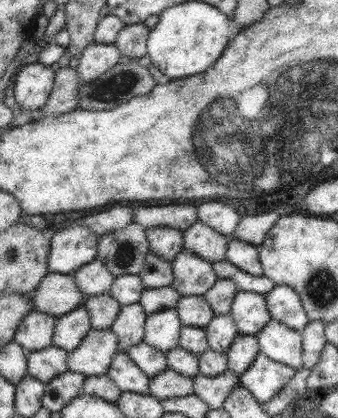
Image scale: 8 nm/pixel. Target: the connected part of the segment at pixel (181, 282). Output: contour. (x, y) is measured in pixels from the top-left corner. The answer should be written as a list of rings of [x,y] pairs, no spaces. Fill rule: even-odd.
[[[183,249],[170,262],[172,284],[170,286],[182,296],[201,296],[216,282],[212,263]]]

